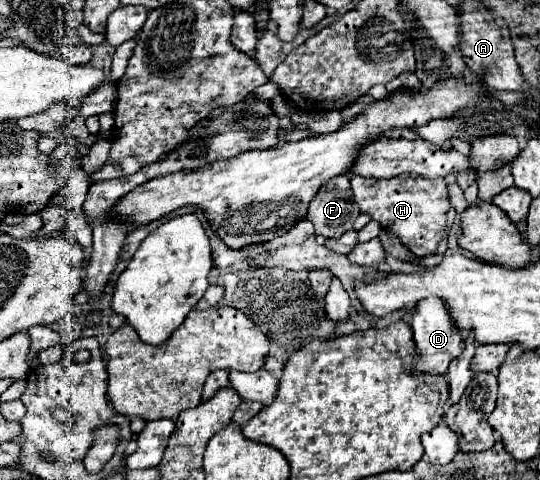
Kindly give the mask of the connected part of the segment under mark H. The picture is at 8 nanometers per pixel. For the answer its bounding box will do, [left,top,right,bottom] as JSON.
[349,174,449,256]

